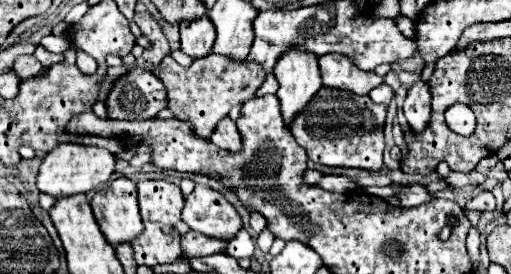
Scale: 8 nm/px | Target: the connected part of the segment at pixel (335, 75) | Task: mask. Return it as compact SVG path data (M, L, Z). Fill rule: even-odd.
M324 54L318 58L318 64L322 72L322 82L328 88L340 88L354 94L368 94L372 88L382 84L382 76L358 70L342 54Z

